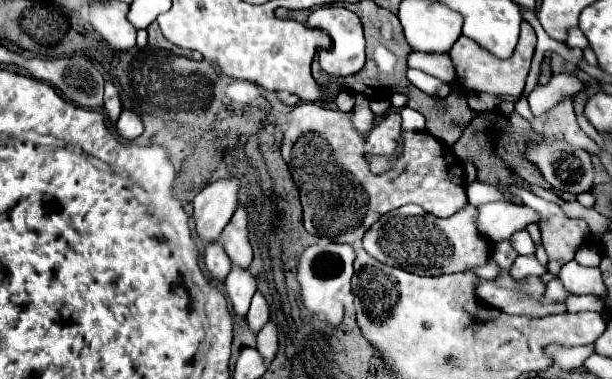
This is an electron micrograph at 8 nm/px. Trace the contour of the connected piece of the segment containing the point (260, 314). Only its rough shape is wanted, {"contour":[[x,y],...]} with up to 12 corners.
{"contour":[[256,291],[246,319],[254,333],[268,323],[270,305]]}

